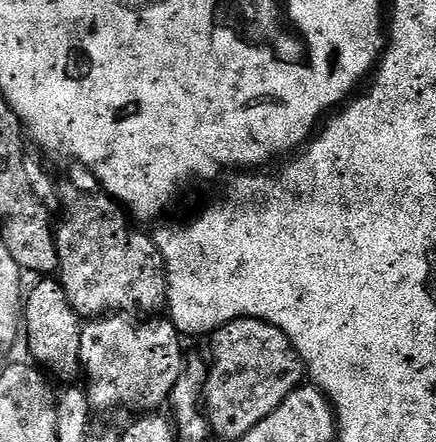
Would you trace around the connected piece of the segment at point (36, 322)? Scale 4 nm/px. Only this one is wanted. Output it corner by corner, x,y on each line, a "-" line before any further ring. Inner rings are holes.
43,277
29,293
26,294
23,305
23,321
25,336
32,360
55,376
73,383
81,375
81,319
73,311
67,299
65,288
53,277

